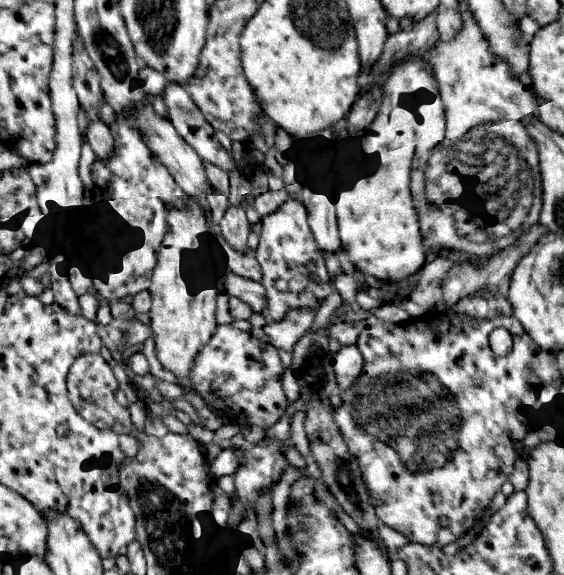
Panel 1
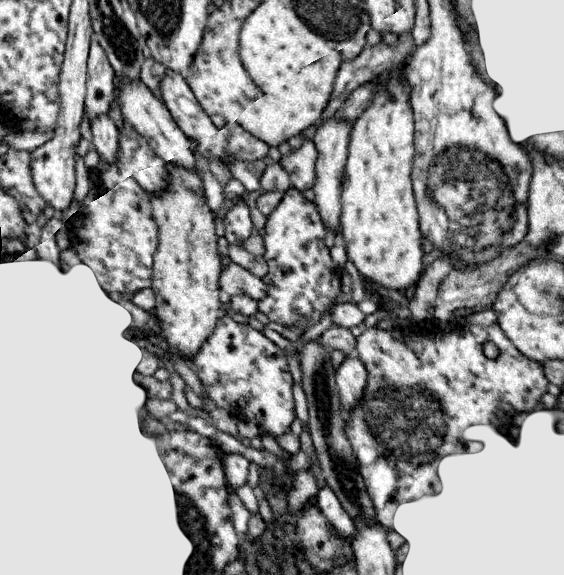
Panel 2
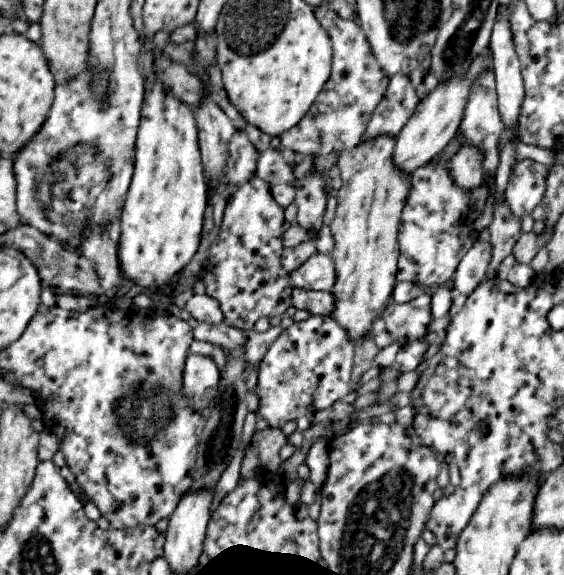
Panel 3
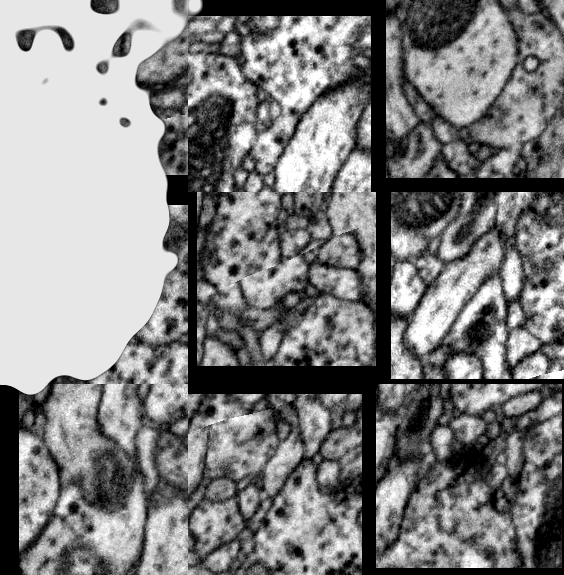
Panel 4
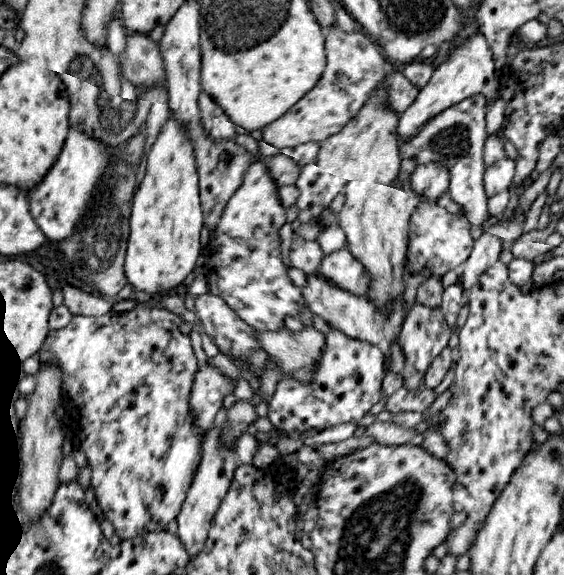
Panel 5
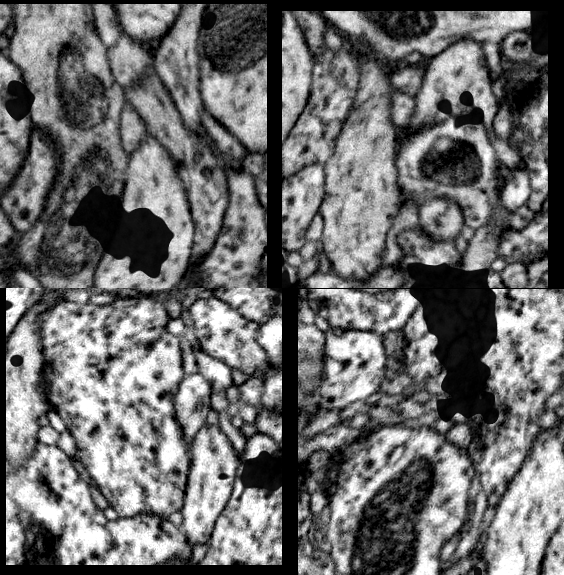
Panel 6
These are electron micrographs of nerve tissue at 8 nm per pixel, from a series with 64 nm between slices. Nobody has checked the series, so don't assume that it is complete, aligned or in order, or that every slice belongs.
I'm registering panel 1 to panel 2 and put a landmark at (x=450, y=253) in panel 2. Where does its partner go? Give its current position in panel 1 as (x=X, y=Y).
(x=461, y=242)

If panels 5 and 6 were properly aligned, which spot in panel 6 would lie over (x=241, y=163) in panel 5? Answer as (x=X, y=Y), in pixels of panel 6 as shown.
(x=227, y=179)

